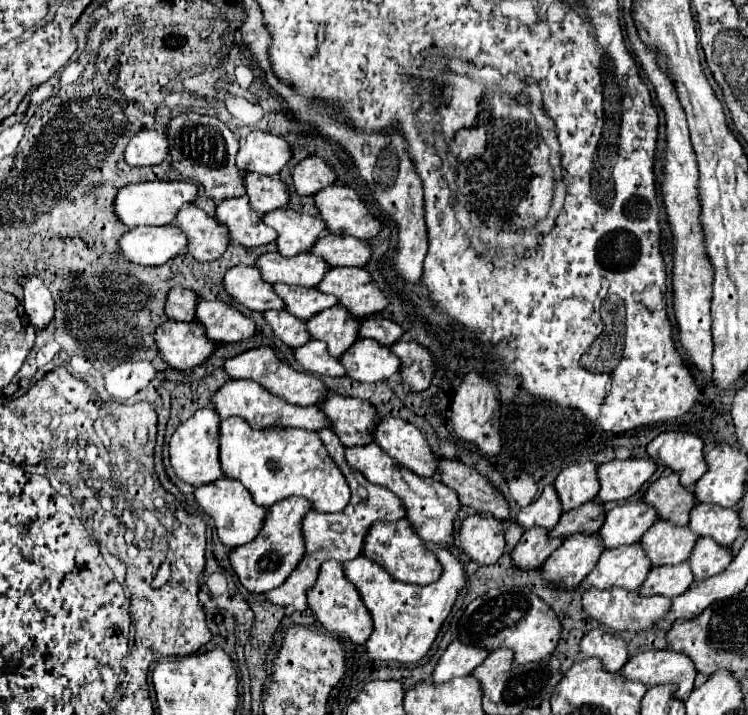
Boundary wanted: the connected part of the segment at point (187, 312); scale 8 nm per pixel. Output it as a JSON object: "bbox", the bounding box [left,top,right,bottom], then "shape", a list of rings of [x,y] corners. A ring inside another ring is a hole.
{"bbox":[164,288,198,322],"shape":[[[172,288],[166,298],[164,312],[168,320],[190,322],[194,320],[194,308],[198,304],[198,296],[188,288]]]}

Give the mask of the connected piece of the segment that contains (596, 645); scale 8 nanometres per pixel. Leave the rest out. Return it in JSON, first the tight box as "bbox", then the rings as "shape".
{"bbox":[580,628,628,674],"shape":[[[600,628],[590,630],[584,634],[580,642],[580,652],[584,656],[594,656],[600,658],[602,668],[610,674],[616,674],[628,660],[626,644],[618,634],[604,632]]]}

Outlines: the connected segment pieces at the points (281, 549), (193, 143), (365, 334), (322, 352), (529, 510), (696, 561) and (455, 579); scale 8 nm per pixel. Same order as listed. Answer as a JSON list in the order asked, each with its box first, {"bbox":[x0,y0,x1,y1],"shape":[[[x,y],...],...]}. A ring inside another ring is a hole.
[{"bbox":[228,498,310,594],"shape":[[[304,498],[278,500],[266,510],[266,518],[258,536],[248,544],[242,544],[230,550],[230,556],[228,556],[230,564],[248,592],[262,594],[280,586],[286,580],[286,576],[290,576],[290,572],[298,566],[298,560],[302,558],[302,552],[304,552],[300,522],[308,510],[310,510],[310,502]]]},{"bbox":[166,112,246,202],"shape":[[[184,112],[170,118],[166,128],[166,138],[170,144],[170,164],[184,178],[196,182],[204,188],[206,196],[214,202],[222,202],[226,198],[244,196],[246,190],[242,186],[242,172],[236,168],[236,152],[238,138],[230,132],[230,128],[220,122],[216,116],[206,116],[198,112]]]},{"bbox":[360,318,402,346],"shape":[[[366,318],[360,322],[360,338],[372,338],[382,346],[392,346],[400,336],[402,328],[386,318]]]},{"bbox":[294,340,344,376],"shape":[[[310,340],[294,350],[294,358],[304,372],[316,376],[344,376],[344,368],[338,358],[326,356],[326,344]]]},{"bbox":[516,486,562,530],"shape":[[[546,486],[544,492],[528,506],[520,508],[516,522],[524,528],[544,528],[544,530],[552,530],[556,526],[556,522],[562,516],[562,506],[558,504],[558,494],[554,492],[554,486]]]},{"bbox":[688,538,732,582],"shape":[[[698,538],[694,544],[690,556],[688,556],[692,574],[696,582],[708,580],[720,572],[726,570],[726,566],[732,562],[732,554],[728,548],[714,544],[710,538]]]},{"bbox":[364,542,466,664],"shape":[[[424,542],[424,546],[436,554],[442,566],[442,574],[436,582],[420,586],[420,584],[404,584],[392,580],[388,582],[384,596],[368,594],[366,604],[374,622],[374,630],[364,644],[364,650],[372,660],[396,660],[402,664],[418,662],[430,650],[444,618],[450,614],[450,608],[454,606],[458,592],[466,582],[462,564],[444,546],[434,542]]]}]

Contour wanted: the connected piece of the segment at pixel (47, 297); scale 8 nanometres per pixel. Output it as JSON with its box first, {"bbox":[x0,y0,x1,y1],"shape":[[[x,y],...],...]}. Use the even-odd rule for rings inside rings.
{"bbox":[18,278,54,330],"shape":[[[20,278],[18,280],[24,286],[24,310],[36,330],[44,330],[54,320],[54,300],[46,284],[36,278]]]}

